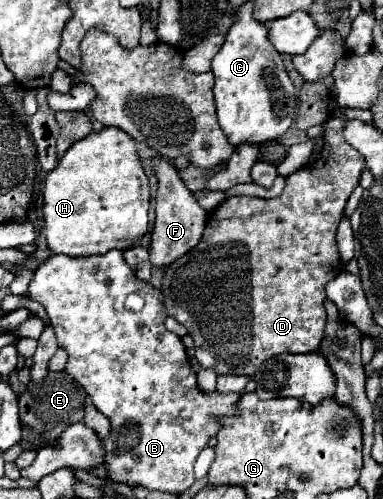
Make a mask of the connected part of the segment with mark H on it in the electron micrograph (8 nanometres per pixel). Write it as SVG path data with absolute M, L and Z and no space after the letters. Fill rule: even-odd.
M102 129L100 133L90 133L86 139L74 143L58 161L56 169L48 171L46 175L42 213L48 249L52 253L64 253L68 257L104 255L110 249L126 251L128 243L138 241L148 231L148 203L148 177L144 175L142 163L138 161L132 137L122 129Z

